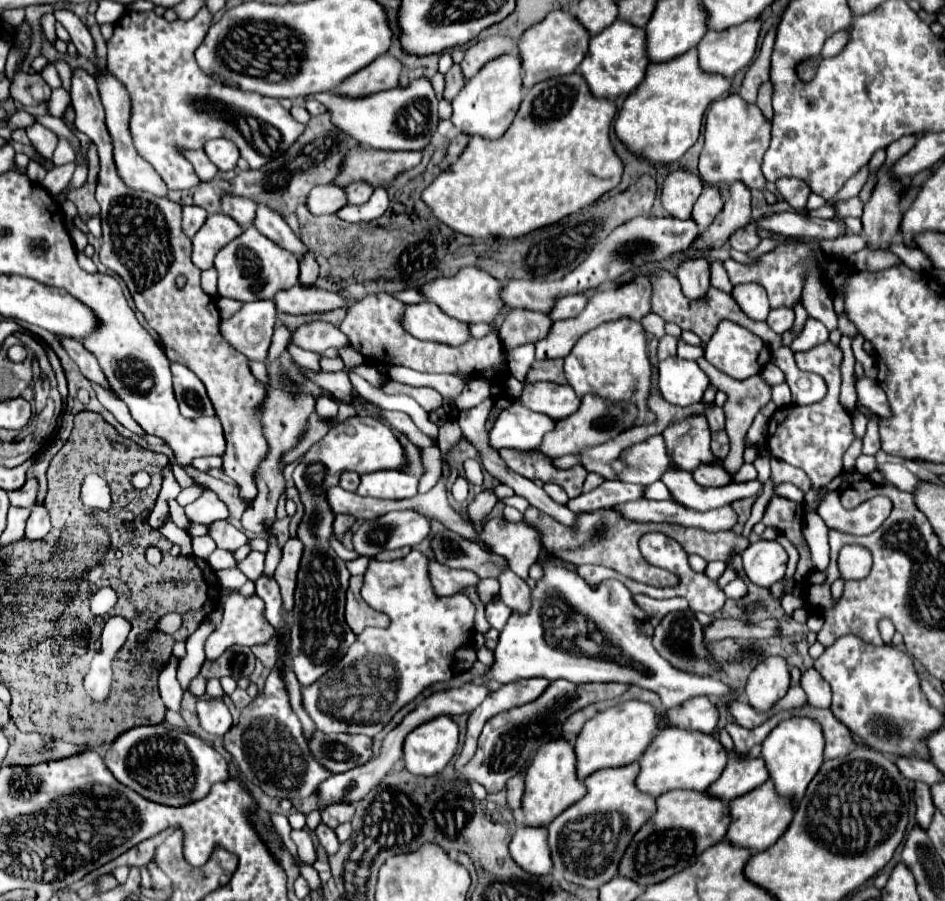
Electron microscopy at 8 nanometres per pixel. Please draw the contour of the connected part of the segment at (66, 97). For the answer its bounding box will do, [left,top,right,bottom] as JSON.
[47,87,70,117]

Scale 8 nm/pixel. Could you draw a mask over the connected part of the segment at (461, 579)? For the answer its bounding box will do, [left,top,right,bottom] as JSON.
[428,560,478,598]

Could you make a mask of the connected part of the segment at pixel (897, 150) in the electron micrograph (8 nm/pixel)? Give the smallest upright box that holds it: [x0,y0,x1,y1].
[862,136,916,250]

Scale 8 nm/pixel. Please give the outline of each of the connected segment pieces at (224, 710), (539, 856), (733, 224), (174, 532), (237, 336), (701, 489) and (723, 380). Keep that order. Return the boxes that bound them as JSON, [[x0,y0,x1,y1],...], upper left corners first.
[[198,700,232,736],[510,826,552,876],[694,182,750,250],[158,516,192,556],[220,300,276,360],[662,468,762,512],[696,358,770,474]]

